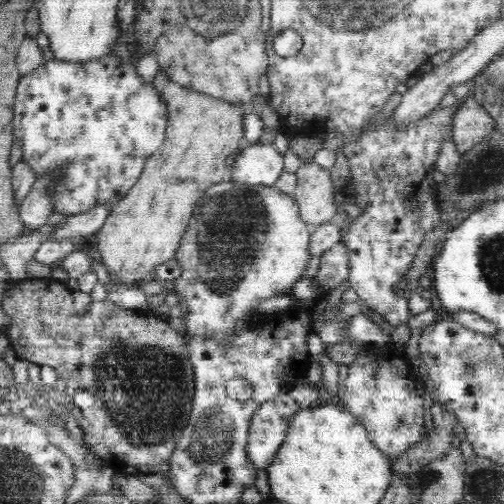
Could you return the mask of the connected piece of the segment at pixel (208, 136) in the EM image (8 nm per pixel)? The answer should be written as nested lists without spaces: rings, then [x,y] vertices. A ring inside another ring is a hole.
[[[162,68],[152,83],[168,109],[166,140],[162,148],[148,158],[130,194],[112,206],[102,228],[93,237],[95,255],[104,258],[104,266],[114,287],[134,287],[158,265],[173,258],[192,218],[194,206],[200,202],[206,188],[222,182],[226,174],[229,178],[232,154],[244,139],[242,118],[249,110],[247,106],[212,98],[170,81]],[[152,200],[158,200],[162,210],[158,204],[152,204]]]

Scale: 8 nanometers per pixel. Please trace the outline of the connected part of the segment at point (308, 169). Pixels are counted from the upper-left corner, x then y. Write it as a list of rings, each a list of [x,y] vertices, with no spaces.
[[[304,163],[295,172],[297,184],[294,197],[302,220],[306,224],[322,225],[340,212],[334,200],[336,190],[330,179],[330,171],[312,163]]]

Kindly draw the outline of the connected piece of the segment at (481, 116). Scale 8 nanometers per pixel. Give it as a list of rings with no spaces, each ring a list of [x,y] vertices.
[[[472,93],[463,100],[460,110],[453,118],[453,137],[451,138],[460,154],[474,148],[496,129],[495,120],[486,112]]]

